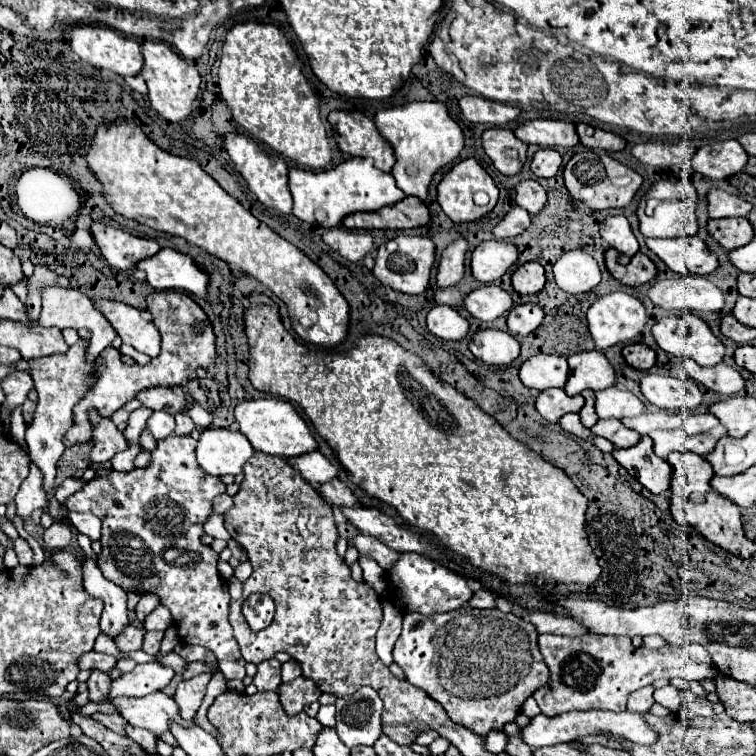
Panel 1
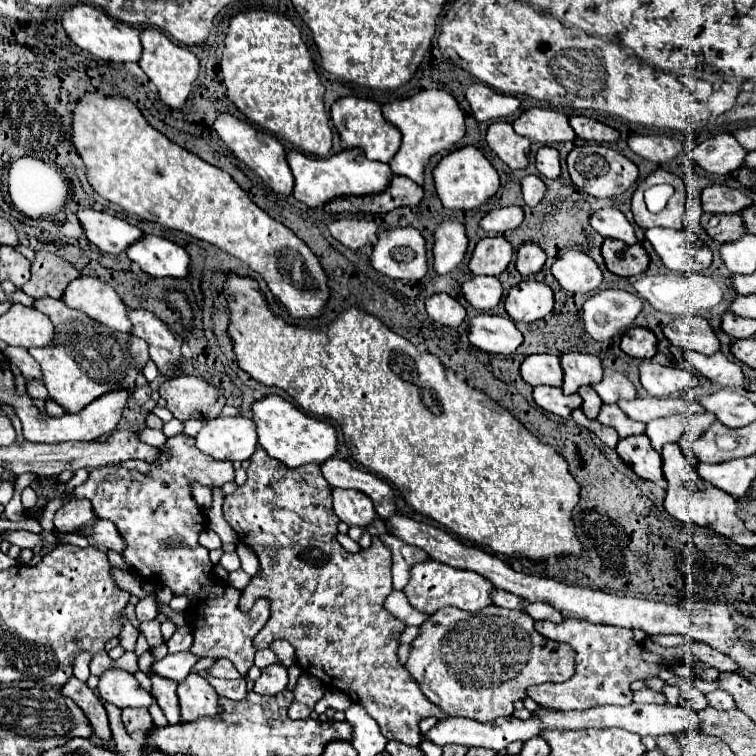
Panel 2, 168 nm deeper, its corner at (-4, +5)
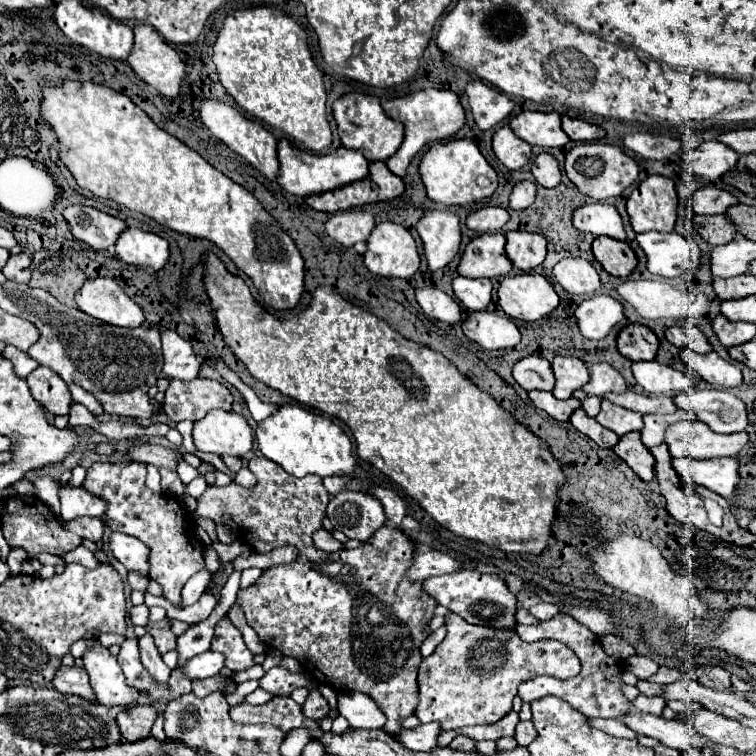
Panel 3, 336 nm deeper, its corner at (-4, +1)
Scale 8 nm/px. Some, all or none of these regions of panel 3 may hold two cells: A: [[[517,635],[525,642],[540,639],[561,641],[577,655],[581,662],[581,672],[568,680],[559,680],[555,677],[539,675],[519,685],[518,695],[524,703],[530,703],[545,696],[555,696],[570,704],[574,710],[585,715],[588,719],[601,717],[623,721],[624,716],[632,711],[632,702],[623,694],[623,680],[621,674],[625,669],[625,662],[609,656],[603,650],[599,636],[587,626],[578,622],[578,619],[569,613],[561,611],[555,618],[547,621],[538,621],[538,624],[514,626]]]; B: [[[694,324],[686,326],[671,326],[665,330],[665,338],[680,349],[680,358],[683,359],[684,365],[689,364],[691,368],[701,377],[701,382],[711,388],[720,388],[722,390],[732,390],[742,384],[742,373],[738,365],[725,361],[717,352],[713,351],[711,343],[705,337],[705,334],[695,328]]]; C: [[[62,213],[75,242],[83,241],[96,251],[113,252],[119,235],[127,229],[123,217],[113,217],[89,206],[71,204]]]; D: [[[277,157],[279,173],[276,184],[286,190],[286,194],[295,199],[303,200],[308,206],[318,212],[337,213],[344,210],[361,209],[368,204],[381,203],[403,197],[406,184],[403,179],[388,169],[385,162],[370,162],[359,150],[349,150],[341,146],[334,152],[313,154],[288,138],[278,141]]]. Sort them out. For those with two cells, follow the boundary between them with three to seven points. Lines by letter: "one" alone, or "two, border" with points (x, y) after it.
A: one
B: two, border (680, 349), (692, 349), (699, 353), (712, 351)
C: one
D: two, border (370, 163), (369, 172), (366, 177), (302, 199)

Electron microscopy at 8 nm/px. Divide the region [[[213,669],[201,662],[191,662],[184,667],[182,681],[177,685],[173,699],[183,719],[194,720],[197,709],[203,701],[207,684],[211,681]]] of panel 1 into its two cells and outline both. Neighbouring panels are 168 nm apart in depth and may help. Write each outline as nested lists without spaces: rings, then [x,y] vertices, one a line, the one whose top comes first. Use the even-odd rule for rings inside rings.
[[[191,662],[184,667],[184,671],[182,673],[183,679],[191,679],[194,675],[199,675],[200,673],[213,673],[213,669],[208,667],[208,665],[204,665],[201,662]]]
[[[200,673],[191,679],[182,679],[177,685],[177,691],[173,699],[178,705],[178,709],[183,719],[194,720],[197,709],[203,701],[207,684],[211,681],[213,673]]]

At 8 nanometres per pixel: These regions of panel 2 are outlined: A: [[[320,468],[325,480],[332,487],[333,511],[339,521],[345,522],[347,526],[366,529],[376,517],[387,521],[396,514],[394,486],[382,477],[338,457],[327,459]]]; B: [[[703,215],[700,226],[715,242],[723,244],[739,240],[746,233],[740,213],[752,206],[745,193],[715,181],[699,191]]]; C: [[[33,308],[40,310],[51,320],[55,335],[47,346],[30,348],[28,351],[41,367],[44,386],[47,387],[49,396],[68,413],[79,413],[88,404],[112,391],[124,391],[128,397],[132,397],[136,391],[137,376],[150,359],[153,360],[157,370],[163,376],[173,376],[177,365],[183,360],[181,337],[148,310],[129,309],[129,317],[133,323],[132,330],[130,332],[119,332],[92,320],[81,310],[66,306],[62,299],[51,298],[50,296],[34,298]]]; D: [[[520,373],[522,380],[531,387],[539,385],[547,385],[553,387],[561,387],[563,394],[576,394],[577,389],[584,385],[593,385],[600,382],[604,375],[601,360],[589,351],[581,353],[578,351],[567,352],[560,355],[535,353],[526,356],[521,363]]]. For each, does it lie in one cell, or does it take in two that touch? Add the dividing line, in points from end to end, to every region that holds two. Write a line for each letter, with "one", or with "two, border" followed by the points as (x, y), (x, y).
A: two, border (332, 489), (342, 487), (361, 491), (370, 499), (378, 516)
B: two, border (704, 213), (722, 213), (739, 214)
C: two, border (129, 332), (148, 343), (150, 358)
D: two, border (560, 355), (559, 365), (562, 370), (562, 384), (559, 386)

